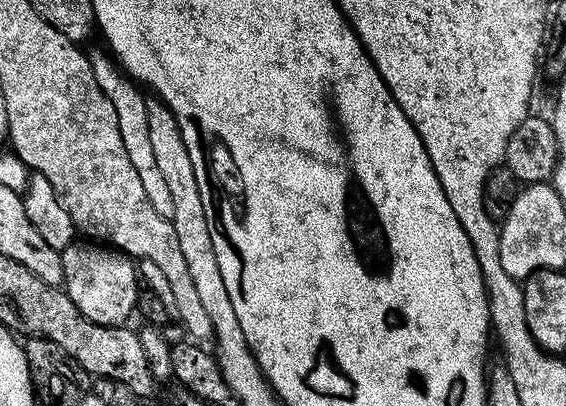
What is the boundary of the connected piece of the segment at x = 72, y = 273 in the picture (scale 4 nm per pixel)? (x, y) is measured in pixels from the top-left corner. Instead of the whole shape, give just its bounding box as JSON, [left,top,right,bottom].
[60,240,141,327]

